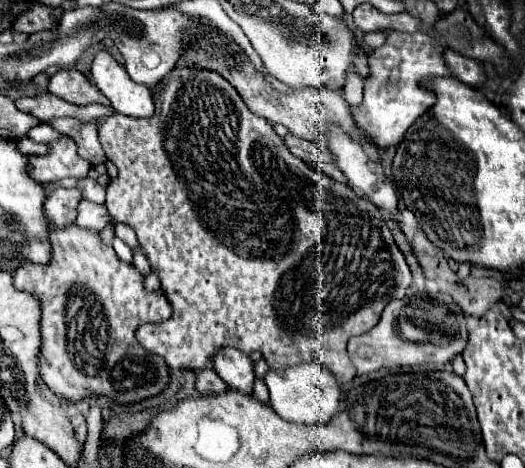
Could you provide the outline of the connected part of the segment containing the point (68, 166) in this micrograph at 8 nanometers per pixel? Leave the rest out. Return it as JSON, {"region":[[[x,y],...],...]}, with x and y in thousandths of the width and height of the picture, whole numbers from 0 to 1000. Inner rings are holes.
{"region":[[[116,288],[105,306],[90,306],[93,327],[55,335],[55,374],[74,391],[112,387],[128,378],[166,378],[173,348],[147,327],[147,306],[135,288]]]}

